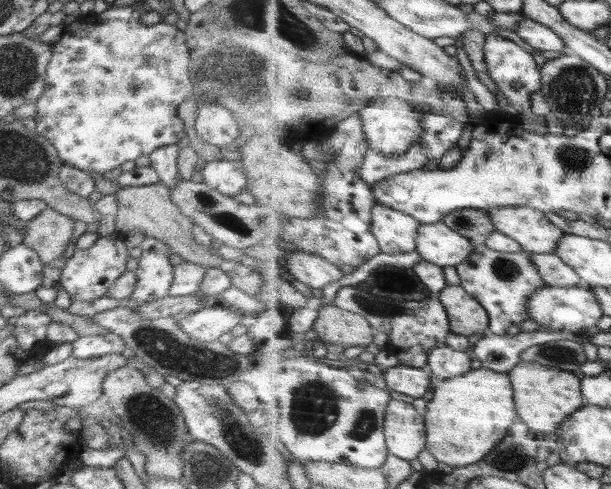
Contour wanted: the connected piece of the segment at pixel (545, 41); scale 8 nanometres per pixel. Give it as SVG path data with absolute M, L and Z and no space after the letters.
M534 18L523 19L516 28L516 33L540 52L546 50L568 51L565 39L550 26Z

